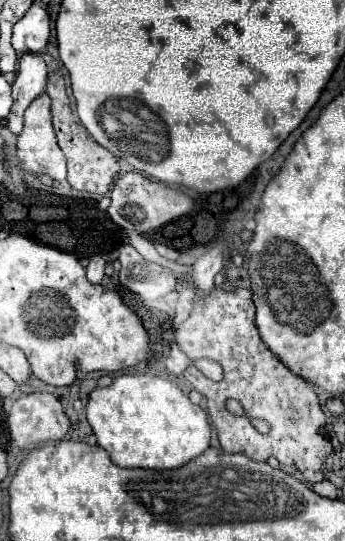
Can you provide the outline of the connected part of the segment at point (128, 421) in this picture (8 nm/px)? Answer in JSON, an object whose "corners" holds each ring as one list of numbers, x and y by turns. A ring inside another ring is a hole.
{"corners":[[123,375,109,387,97,387,89,395,87,421,97,437,97,443,109,453,111,461,129,469,179,469,209,449,211,423,207,413,189,401,183,391,167,379,155,375]]}

